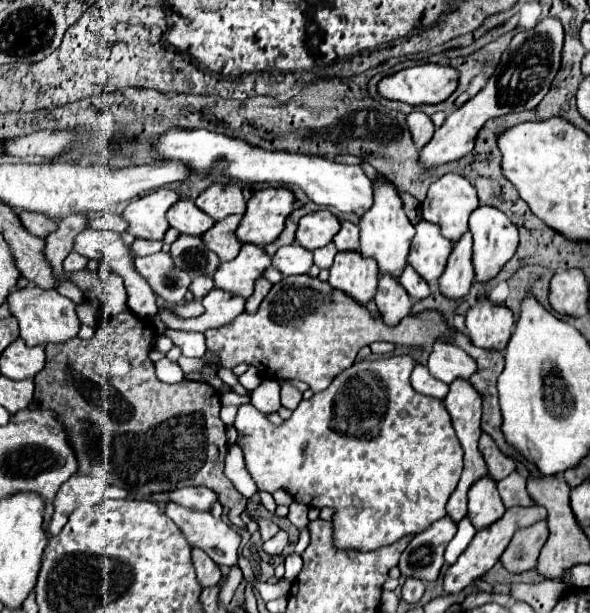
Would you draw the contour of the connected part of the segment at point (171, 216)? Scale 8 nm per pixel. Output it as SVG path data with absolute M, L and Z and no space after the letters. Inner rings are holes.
M187 199L177 201L167 211L167 221L171 227L185 235L201 235L215 225L215 221L207 213L203 213L193 201Z

